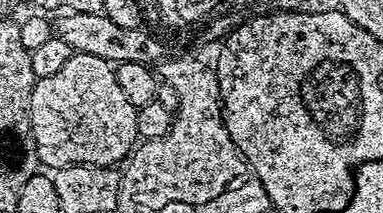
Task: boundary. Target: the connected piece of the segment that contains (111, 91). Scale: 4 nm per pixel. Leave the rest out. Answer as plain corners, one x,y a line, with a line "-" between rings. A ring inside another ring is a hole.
70,53
69,58
56,70
46,76
46,78
37,78
33,83
33,88
29,92
27,99
27,134
33,137
33,142
37,145
37,154
43,161
49,165
49,168
58,166
71,166
74,164
90,164
104,167
110,167
111,162
120,164
128,156
135,143
138,141
137,132
137,114
135,108
127,100
127,96
123,96
123,92
119,89
119,80
115,80
115,69
110,63
103,61
99,56
91,56
90,54

